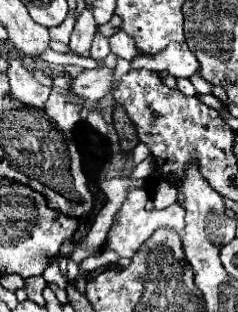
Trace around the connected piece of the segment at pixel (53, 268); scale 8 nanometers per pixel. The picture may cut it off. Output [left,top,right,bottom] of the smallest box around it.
[42,259,68,289]

